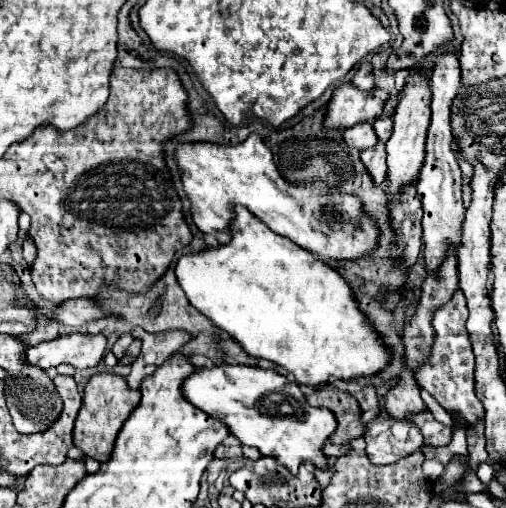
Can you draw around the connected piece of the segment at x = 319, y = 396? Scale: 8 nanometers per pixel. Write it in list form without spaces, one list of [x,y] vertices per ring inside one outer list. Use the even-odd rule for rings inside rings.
[[[321,384],[307,396],[307,402],[311,406],[329,408],[335,414],[337,430],[329,436],[331,444],[343,444],[365,434],[365,424],[359,420],[359,404],[349,392],[343,392],[331,384]]]

